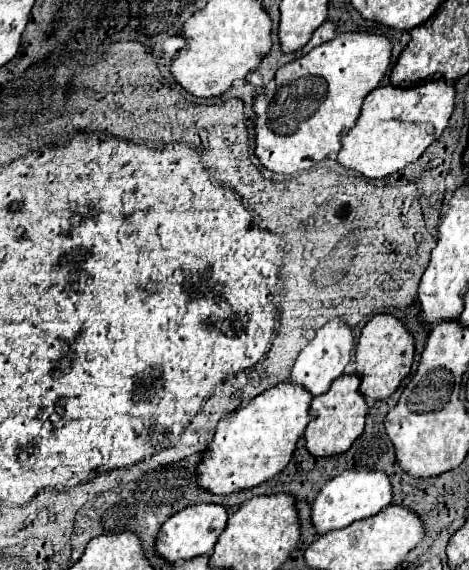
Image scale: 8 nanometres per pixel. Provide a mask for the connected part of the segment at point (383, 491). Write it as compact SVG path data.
M344 470L332 478L316 496L312 522L320 534L326 534L336 528L346 528L348 524L376 516L380 510L392 504L392 488L386 472L380 470Z

